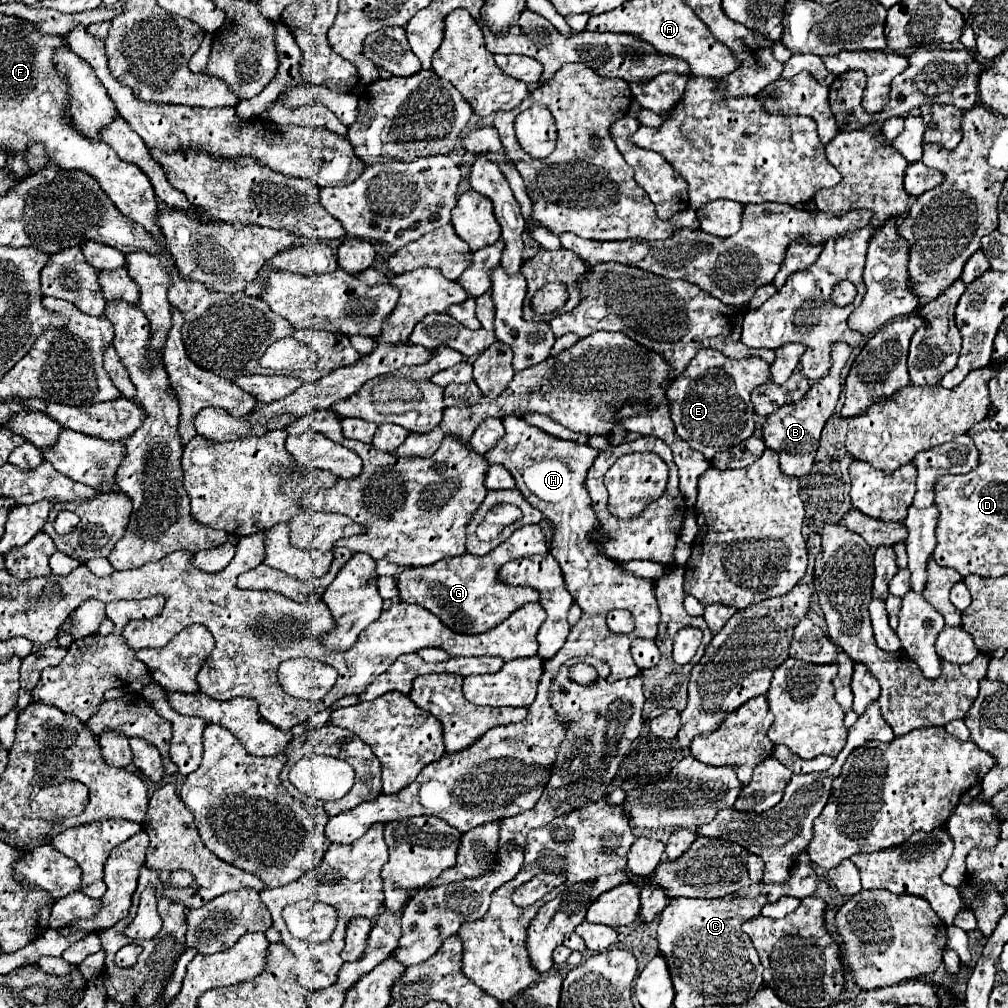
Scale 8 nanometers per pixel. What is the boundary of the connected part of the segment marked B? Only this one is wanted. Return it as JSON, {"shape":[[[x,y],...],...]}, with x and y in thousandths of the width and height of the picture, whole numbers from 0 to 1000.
{"shape":[[[828,340],[826,342],[826,352],[824,352],[826,354],[826,364],[824,364],[822,372],[813,376],[809,382],[805,382],[803,390],[795,398],[785,400],[785,402],[777,402],[771,410],[761,414],[759,424],[757,424],[757,438],[761,439],[763,445],[773,449],[773,453],[775,453],[775,467],[779,471],[795,473],[795,471],[805,467],[805,461],[809,457],[809,449],[811,449],[811,443],[813,443],[814,426],[818,424],[818,420],[828,410],[830,398],[832,398],[832,392],[834,392],[832,372],[834,372],[834,366],[840,360],[844,348],[846,346],[842,342]]]}

